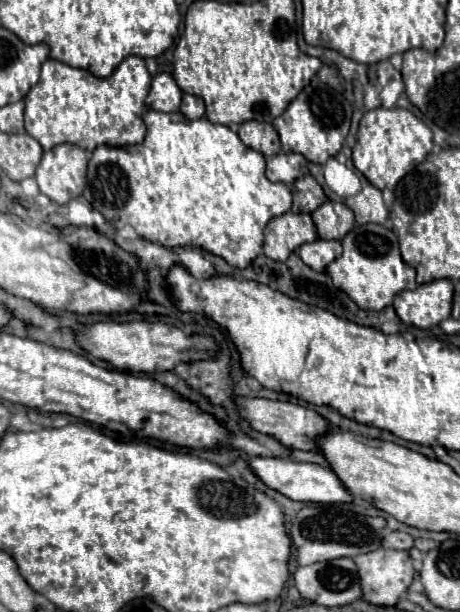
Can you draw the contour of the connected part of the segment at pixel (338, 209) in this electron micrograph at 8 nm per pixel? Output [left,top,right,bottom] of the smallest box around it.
[312,202,354,240]

